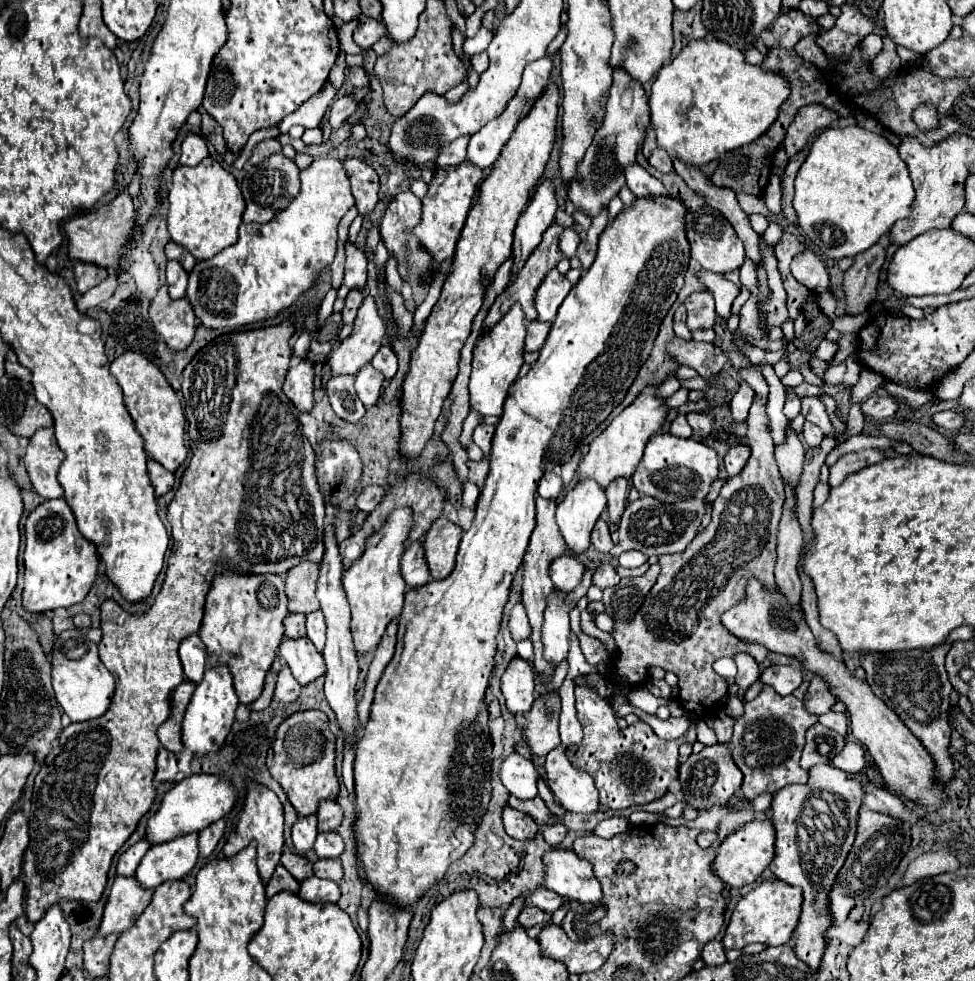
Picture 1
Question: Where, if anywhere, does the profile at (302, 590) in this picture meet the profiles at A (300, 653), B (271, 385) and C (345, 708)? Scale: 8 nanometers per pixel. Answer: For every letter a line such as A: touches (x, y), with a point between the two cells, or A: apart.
A: apart
B: touches (299, 563)
C: touches (316, 586)

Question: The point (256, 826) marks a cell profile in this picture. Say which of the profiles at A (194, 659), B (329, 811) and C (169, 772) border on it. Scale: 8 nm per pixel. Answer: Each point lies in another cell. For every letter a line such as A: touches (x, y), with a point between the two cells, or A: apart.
A: apart
B: apart
C: apart

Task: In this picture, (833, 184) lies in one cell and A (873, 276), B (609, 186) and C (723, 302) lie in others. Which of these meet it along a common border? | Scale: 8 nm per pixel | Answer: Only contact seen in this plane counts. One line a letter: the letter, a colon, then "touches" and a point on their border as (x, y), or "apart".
A: touches (872, 245)
B: apart
C: apart

